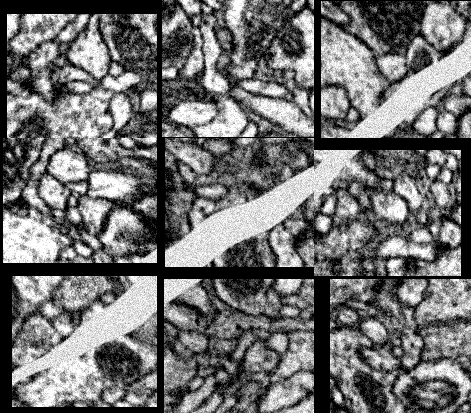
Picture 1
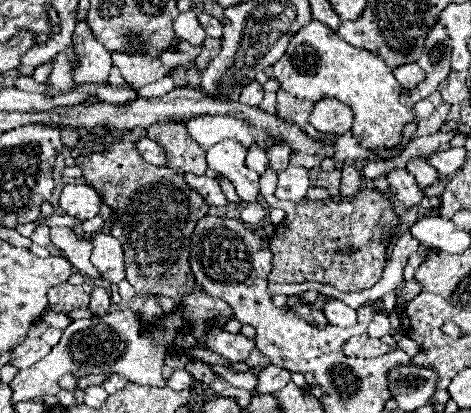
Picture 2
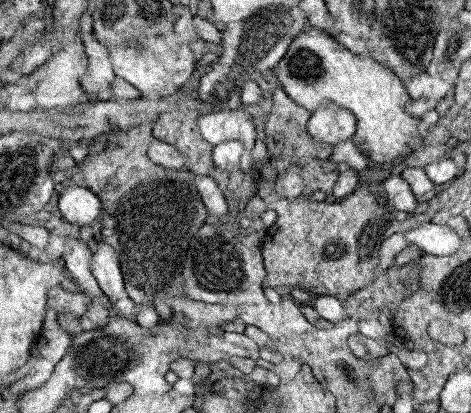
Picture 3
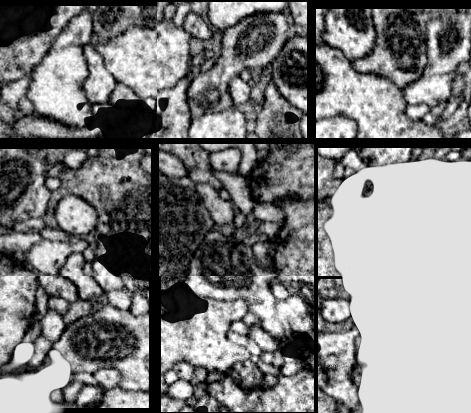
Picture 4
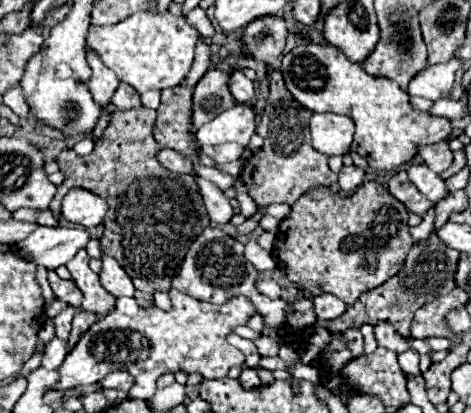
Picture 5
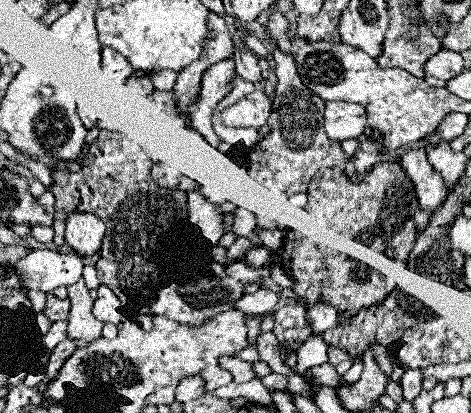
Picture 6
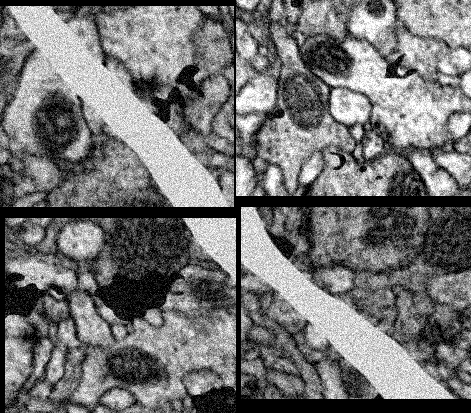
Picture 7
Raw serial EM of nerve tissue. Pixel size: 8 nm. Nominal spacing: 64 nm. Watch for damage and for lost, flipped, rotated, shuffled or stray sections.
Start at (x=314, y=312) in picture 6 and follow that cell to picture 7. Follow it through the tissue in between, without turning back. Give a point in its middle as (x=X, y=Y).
(x=337, y=279)

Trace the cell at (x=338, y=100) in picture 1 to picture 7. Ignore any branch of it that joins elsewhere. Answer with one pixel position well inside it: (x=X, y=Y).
(x=348, y=107)

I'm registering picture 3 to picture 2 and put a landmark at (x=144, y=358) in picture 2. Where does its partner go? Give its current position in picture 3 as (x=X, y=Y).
(x=148, y=365)

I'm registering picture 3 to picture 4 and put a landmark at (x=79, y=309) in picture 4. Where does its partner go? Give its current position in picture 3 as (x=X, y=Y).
(x=87, y=323)

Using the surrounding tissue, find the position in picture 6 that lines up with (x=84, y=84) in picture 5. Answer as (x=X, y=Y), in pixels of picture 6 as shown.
(x=67, y=103)

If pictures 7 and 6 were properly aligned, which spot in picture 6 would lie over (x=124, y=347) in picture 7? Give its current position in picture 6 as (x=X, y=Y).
(x=111, y=351)

